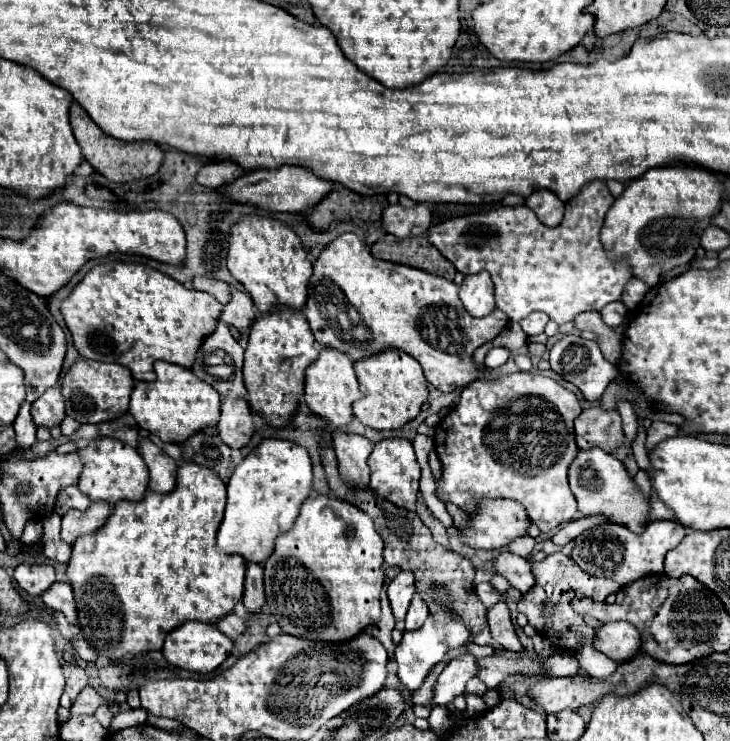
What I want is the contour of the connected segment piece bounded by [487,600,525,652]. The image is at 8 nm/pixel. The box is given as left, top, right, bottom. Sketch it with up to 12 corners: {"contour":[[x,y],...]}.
{"contour":[[505,600],[489,608],[491,636],[511,652],[523,652]]}

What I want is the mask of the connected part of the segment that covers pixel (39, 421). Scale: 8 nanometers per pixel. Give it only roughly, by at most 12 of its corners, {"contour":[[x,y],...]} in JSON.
{"contour":[[59,386],[33,402],[35,426],[53,428],[63,422],[65,400]]}

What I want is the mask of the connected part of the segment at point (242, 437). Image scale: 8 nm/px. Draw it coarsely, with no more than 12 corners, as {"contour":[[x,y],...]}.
{"contour":[[223,398],[219,438],[241,450],[255,424],[245,400]]}

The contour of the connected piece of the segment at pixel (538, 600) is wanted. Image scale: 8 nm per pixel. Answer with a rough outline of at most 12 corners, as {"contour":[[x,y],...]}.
{"contour":[[561,552],[535,562],[537,584],[517,604],[563,652],[593,646],[573,612],[619,586]]}

